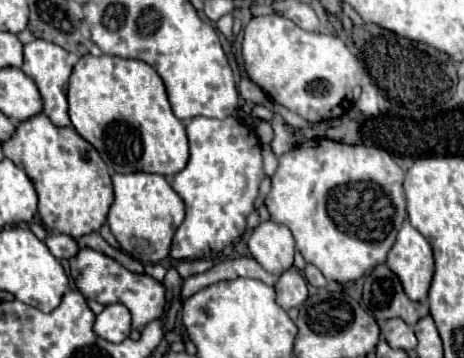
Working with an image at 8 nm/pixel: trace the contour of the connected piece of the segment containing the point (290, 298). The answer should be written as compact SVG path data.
M291 267L279 277L279 281L275 283L275 291L277 291L277 303L285 311L289 311L291 307L303 305L303 301L307 299L307 281L299 269Z

